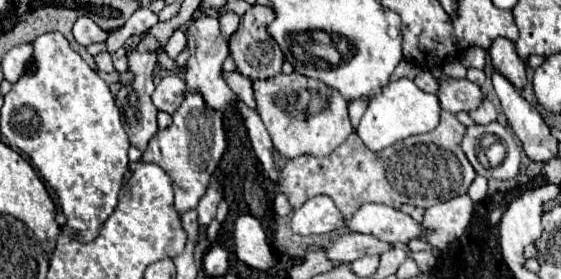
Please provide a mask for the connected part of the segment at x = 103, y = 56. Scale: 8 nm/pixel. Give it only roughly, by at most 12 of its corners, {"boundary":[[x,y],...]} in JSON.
{"boundary":[[108,51],[94,55],[100,71],[112,73],[114,65]]}

